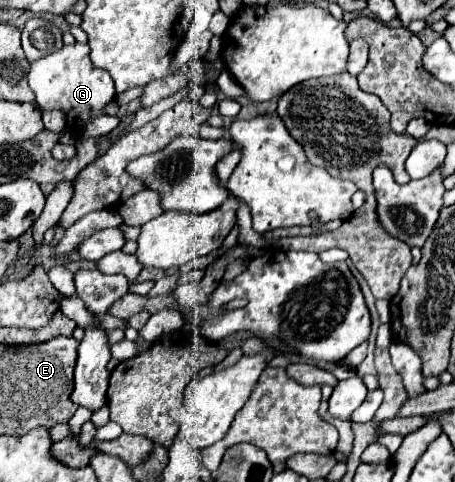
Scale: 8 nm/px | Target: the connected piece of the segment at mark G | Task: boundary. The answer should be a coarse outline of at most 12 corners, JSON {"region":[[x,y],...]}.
{"region":[[89,45],[31,63],[39,109],[59,109],[79,131],[115,99]]}

